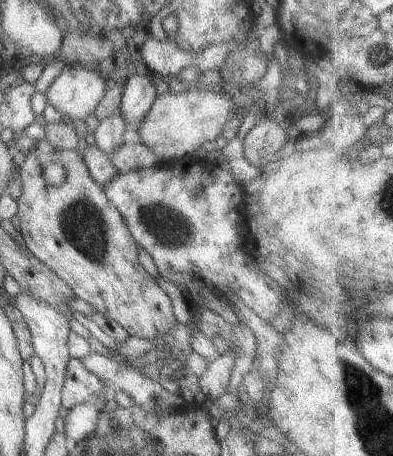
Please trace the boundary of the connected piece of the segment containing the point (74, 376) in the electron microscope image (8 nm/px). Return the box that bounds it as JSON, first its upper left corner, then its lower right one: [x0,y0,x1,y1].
[60,358,110,410]

